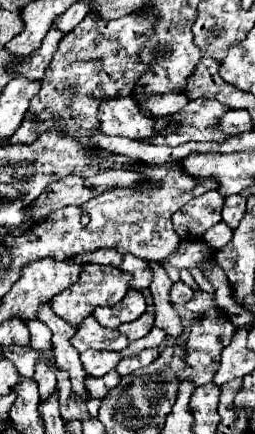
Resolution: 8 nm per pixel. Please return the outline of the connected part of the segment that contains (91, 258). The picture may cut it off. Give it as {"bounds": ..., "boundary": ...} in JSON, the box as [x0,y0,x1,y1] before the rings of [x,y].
{"bounds":[71,249,121,267],"boundary":[[[99,249],[95,253],[85,253],[85,255],[79,255],[79,257],[73,257],[71,261],[85,261],[85,263],[99,263],[99,265],[113,265],[113,267],[119,267],[119,261],[121,261],[121,253],[115,253],[115,249]]]}

